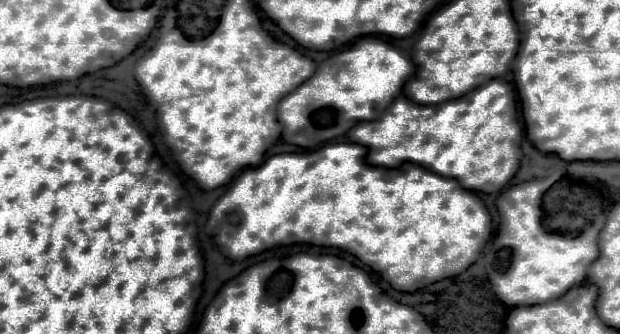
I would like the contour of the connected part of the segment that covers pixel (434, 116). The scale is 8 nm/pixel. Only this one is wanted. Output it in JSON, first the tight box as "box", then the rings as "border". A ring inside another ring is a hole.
{"box":[347,79,523,193],"border":[[[493,79],[491,83],[487,83],[485,87],[479,87],[459,99],[451,99],[451,101],[445,101],[445,103],[439,103],[439,105],[417,105],[413,101],[409,101],[409,97],[405,95],[399,95],[383,113],[383,119],[375,119],[375,121],[365,121],[363,125],[355,125],[355,129],[351,129],[351,133],[347,133],[349,141],[353,143],[359,143],[359,145],[365,145],[369,149],[369,157],[367,161],[371,165],[381,165],[381,167],[399,167],[401,163],[415,163],[419,167],[425,167],[429,171],[437,173],[437,175],[443,175],[443,177],[451,177],[451,179],[457,179],[465,189],[471,189],[471,191],[481,191],[481,193],[499,193],[513,177],[515,173],[519,171],[519,147],[521,141],[523,141],[523,121],[519,117],[519,101],[517,101],[517,91],[515,91],[515,85],[509,83],[509,81],[503,81],[503,79]]]}

